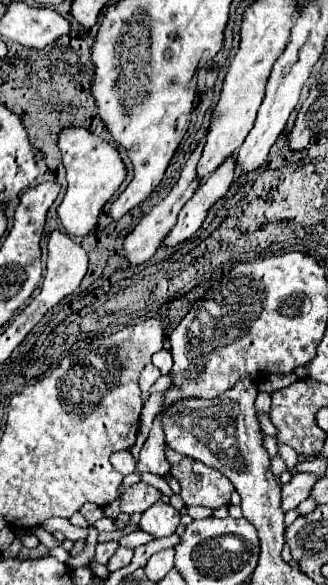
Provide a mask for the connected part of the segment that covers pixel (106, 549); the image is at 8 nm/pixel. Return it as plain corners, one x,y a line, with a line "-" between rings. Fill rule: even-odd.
109,541
109,543
97,543
97,553
95,553
95,559
99,561
99,563
103,563
103,565
107,565
107,561
109,561
109,557
111,557
111,553
117,549
117,541

